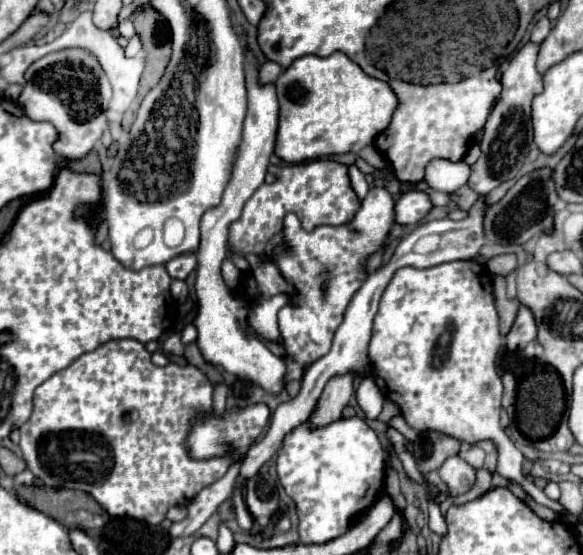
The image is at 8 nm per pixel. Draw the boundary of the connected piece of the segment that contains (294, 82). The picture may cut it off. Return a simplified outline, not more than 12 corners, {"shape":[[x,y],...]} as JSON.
{"shape":[[345,53],[275,81],[275,153],[359,153],[399,105]]}

